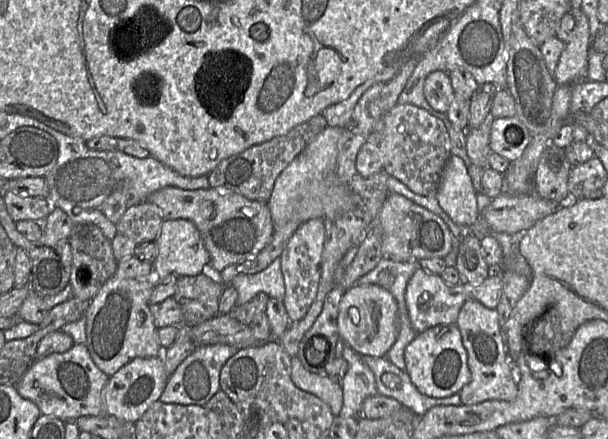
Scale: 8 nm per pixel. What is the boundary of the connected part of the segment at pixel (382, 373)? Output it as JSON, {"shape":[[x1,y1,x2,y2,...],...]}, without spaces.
{"shape":[[362,356,362,360,375,376,378,394,396,399,403,406,412,409,416,415,423,416,435,406,462,404,459,393,445,398,433,398,422,394,406,371,395,366,388,357]]}

